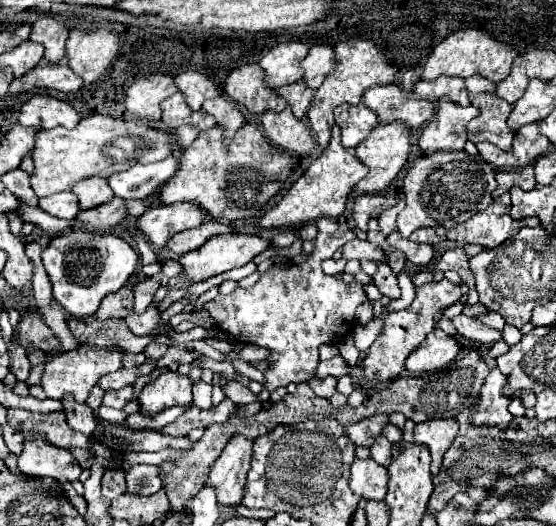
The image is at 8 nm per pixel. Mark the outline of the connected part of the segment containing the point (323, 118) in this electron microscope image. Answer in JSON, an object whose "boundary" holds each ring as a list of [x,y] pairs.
{"boundary":[[[350,39],[342,41],[334,47],[336,55],[336,67],[332,73],[326,75],[322,85],[316,89],[314,99],[308,107],[308,121],[312,131],[316,131],[316,139],[320,143],[320,149],[326,149],[330,141],[330,129],[332,129],[332,111],[342,103],[358,105],[362,101],[362,93],[372,85],[388,85],[392,83],[394,69],[388,65],[386,57],[380,53],[380,49],[370,39]]]}

